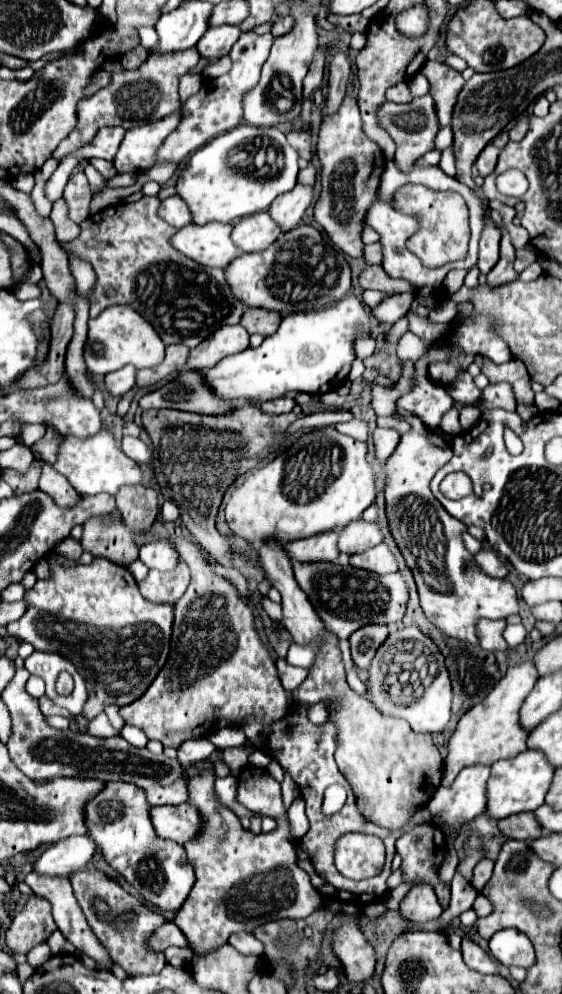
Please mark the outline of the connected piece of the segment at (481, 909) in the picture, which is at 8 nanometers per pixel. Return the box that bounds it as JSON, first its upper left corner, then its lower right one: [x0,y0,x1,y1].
[473,894,493,916]

